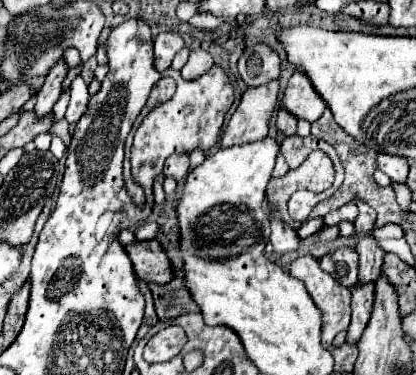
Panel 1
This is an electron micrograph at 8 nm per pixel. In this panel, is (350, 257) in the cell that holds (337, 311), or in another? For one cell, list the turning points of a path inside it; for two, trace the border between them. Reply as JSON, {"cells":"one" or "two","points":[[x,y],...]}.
{"cells":"two","points":[[320,259],[320,267],[325,272],[327,272],[327,274],[330,274],[341,286],[344,286],[344,289],[350,289]]}

